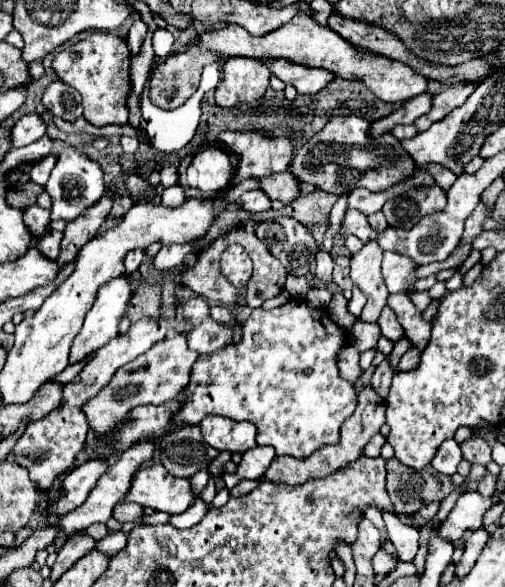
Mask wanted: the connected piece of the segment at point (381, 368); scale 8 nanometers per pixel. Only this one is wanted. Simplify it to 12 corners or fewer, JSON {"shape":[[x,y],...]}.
{"shape":[[390,355],[376,367],[372,387],[388,395],[394,369]]}

